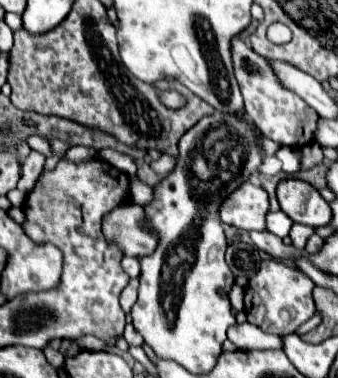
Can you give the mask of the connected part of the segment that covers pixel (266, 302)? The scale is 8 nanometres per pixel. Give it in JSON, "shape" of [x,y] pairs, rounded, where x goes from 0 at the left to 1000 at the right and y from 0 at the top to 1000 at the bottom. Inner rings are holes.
{"shape":[[[781,688],[722,772],[722,825],[734,831],[734,852],[822,889],[876,878],[935,823],[923,783],[929,759],[923,741],[882,709],[858,709],[822,688]]]}

